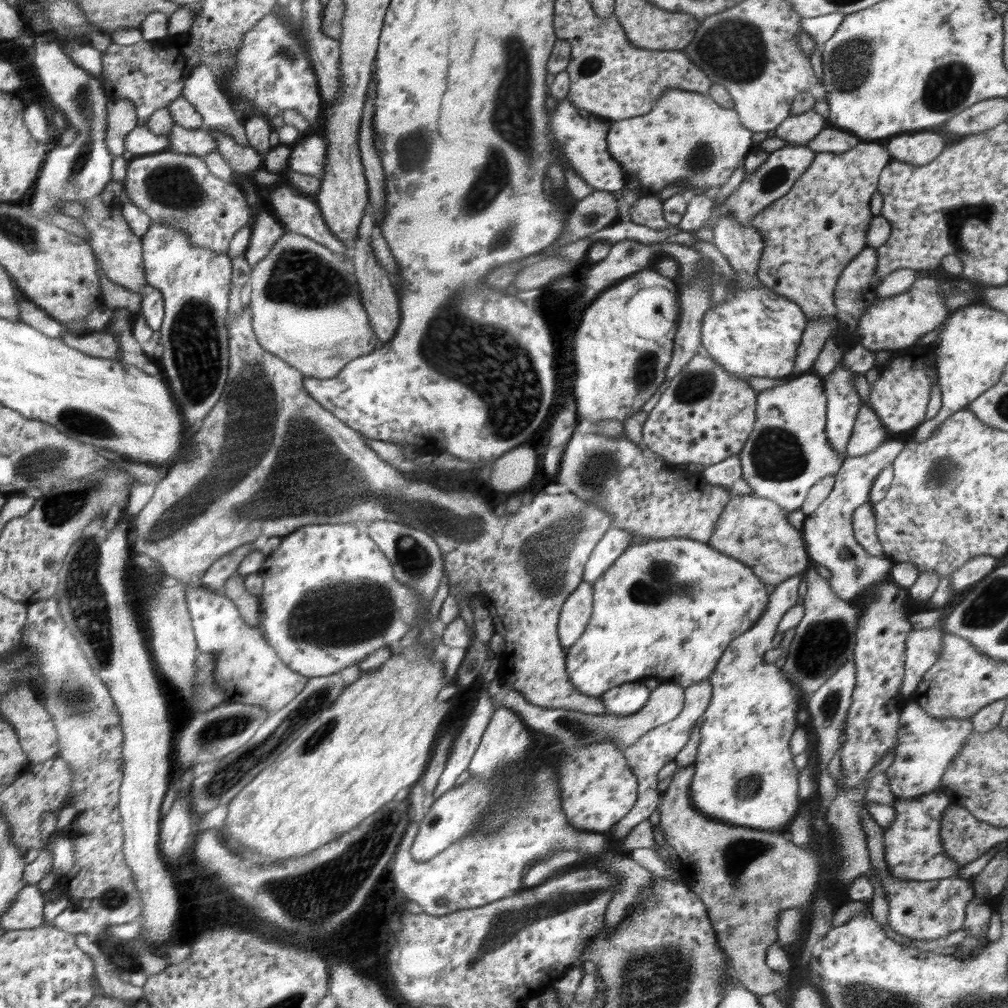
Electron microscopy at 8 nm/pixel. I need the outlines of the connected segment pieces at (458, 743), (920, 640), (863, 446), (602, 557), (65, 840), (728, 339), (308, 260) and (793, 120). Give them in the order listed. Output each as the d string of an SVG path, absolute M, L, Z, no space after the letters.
M483 690L453 743L452 752L449 752L444 770L432 792L432 800L436 801L450 791L456 778L467 769L495 709L491 694Z
M916 628L905 638L906 658L904 674L899 686L901 696L912 697L922 675L941 654L942 628Z
M862 404L856 415L852 436L848 441L846 449L848 457L856 457L874 451L883 444L886 431L880 417L868 404Z
M615 523L608 528L585 562L584 580L593 584L596 579L599 579L603 572L606 572L608 567L612 566L612 563L615 563L615 560L627 549L627 546L633 543L632 537L634 536L633 532L616 527Z
M64 835L57 837L51 845L52 857L54 857L52 872L46 875L37 885L43 893L51 890L56 883L62 882L64 877L73 873L74 862L76 862L76 852L73 850L70 838Z
M767 286L738 287L731 300L724 297L720 304L715 303L704 314L701 347L708 357L738 379L782 379L790 374L795 364L806 324L807 318L795 302L776 294Z
M286 230L252 269L249 284L252 288L249 304L251 324L259 344L299 369L303 377L335 378L351 360L370 355L379 342L361 301L352 259L337 257L329 248L303 234Z
M814 109L785 118L775 128L775 136L792 145L804 145L827 126L827 119Z

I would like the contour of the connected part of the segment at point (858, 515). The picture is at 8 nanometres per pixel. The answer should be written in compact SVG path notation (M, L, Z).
M869 501L861 504L853 514L853 535L856 542L864 548L868 554L885 558L883 548L877 537L876 519L873 505Z

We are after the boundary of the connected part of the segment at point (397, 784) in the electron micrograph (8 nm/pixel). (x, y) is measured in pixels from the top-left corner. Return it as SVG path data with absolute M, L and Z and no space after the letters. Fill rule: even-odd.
M423 644L414 645L414 657L412 660L406 659L402 654L394 654L382 663L381 668L373 670L372 672L362 672L352 684L349 684L339 696L338 700L332 703L326 711L322 711L318 720L308 725L308 728L301 732L296 740L293 740L279 755L278 758L267 766L263 771L260 771L244 788L242 791L232 799L230 808L228 808L228 815L226 815L224 830L225 841L232 846L234 844L242 844L244 848L248 846L252 852L258 852L258 856L264 858L264 864L270 865L278 860L282 861L284 858L292 856L304 856L332 840L336 840L340 834L352 830L354 826L358 826L360 822L368 819L368 816L380 811L392 798L398 794L402 788L414 785L417 780L425 773L426 765L429 763L430 755L432 754L432 747L434 741L437 739L438 733L442 730L442 725L445 723L448 712L452 710L452 698L447 700L438 701L436 697L438 692L444 686L451 685L453 681L446 681L443 679L444 664L439 661L432 662L430 656L434 650L427 650Z

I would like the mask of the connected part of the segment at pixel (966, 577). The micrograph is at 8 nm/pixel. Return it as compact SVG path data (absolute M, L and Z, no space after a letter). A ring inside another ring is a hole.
M990 555L976 556L963 564L956 572L950 574L952 590L969 590L980 582L989 572L996 568L996 557Z

